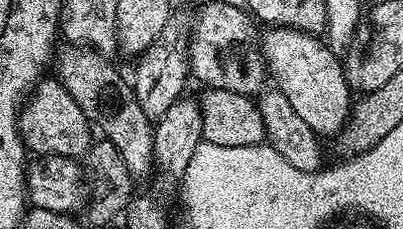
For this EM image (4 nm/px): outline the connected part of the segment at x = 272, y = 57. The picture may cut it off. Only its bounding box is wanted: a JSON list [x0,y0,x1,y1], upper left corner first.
[262,27,354,138]

